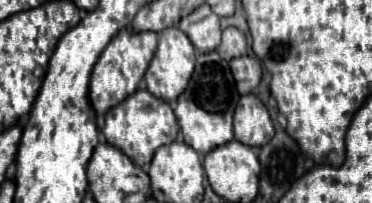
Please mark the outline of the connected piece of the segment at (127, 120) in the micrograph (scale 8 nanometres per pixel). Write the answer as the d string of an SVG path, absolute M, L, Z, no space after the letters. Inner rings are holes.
M136 90L124 102L106 112L102 132L110 146L120 148L124 154L128 154L128 158L132 158L132 162L136 162L136 166L142 168L150 164L156 148L170 144L178 136L178 124L168 102L152 96L148 90Z

